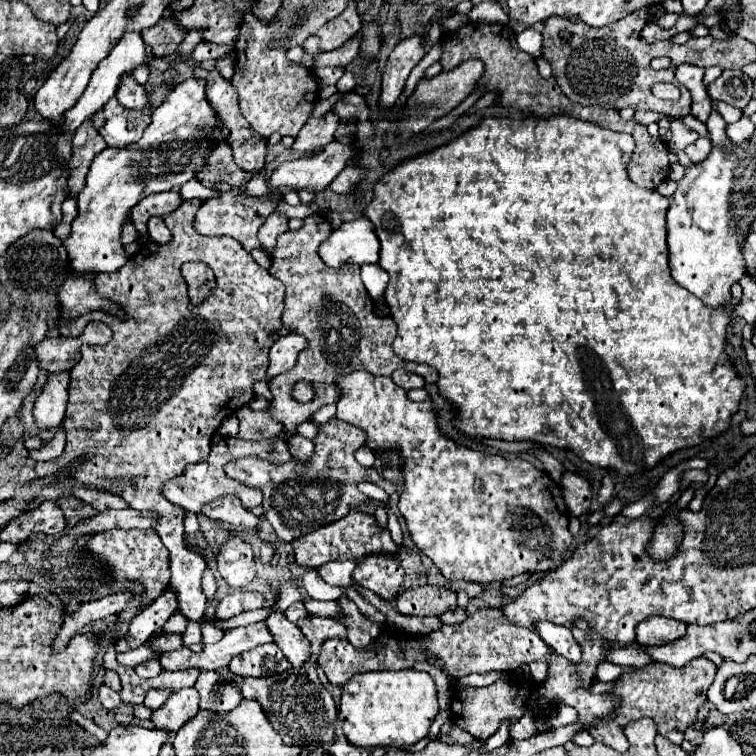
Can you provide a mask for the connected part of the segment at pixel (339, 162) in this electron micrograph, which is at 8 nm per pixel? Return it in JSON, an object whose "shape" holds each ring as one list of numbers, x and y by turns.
{"shape":[[332,141,318,155,306,155,296,161,286,161,278,165,270,175,272,189,310,189,322,191,334,181,334,177,348,165,354,157,352,145]]}

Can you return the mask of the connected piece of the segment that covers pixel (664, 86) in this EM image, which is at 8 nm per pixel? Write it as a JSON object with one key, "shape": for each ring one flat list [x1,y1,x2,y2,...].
{"shape":[[656,83,652,87,652,93,660,99,678,99,680,97,680,89,674,87,672,83]]}

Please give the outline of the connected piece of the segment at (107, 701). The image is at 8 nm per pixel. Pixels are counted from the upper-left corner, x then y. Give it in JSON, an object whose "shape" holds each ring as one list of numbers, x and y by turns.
{"shape":[[102,685,102,687,98,689,98,699,102,701,102,705,104,705,108,711,116,709,116,707,122,703,120,695,118,695,114,689,110,689,108,685]]}

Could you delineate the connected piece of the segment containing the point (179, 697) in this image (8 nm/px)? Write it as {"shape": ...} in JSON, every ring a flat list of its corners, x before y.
{"shape":[[194,687,172,691,168,703,154,711,152,721,158,729,166,729,172,735,198,713,198,693]]}

